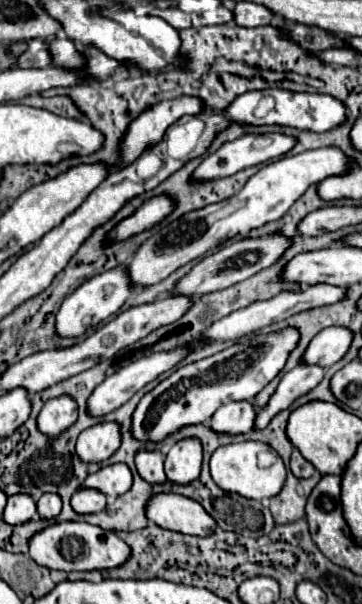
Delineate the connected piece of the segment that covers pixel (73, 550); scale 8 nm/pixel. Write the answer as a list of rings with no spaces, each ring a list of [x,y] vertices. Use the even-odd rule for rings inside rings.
[[[64,521],[46,527],[44,531],[36,533],[30,539],[30,557],[48,569],[60,569],[60,571],[104,571],[120,567],[120,563],[128,561],[128,545],[114,533],[104,531],[102,527],[90,525],[90,523],[74,523]]]

